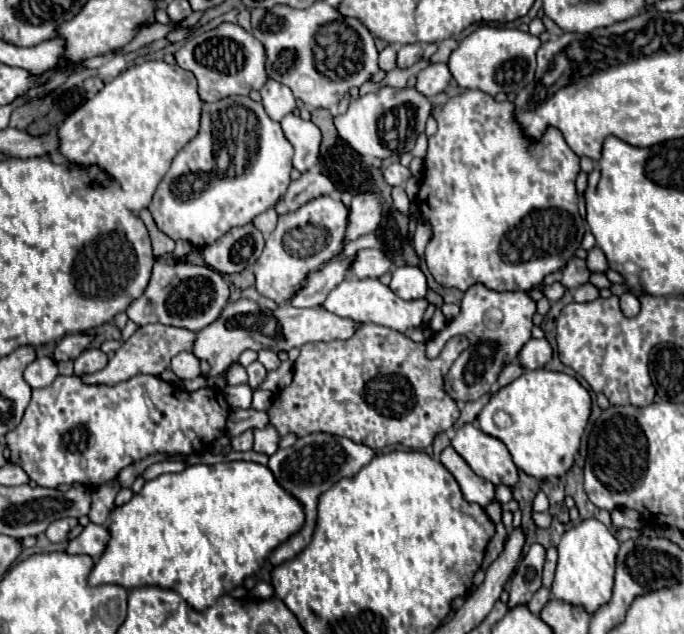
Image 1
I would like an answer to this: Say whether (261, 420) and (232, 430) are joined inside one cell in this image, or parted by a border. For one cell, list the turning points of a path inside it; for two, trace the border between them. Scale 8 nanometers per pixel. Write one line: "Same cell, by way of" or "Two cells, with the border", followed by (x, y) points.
Same cell, by way of (246, 423)

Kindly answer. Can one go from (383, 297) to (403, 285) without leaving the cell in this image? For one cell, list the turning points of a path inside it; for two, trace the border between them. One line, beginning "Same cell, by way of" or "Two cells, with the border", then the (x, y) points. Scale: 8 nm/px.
Two cells, with the border (389, 286), (389, 288), (391, 288), (391, 290), (395, 294), (397, 294), (399, 298), (402, 298), (403, 300), (415, 301), (419, 298), (426, 298)

